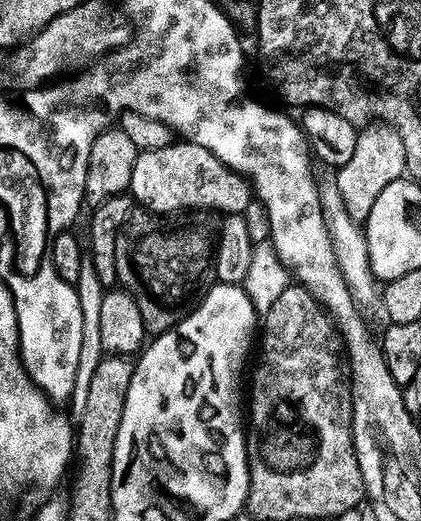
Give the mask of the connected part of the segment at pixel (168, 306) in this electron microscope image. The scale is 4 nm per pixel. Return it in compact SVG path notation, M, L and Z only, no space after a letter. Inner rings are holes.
M136 210L118 234L118 284L138 304L149 337L162 336L171 328L179 326L204 299L210 284L208 276L210 280L214 272L213 260L220 223L210 212L171 212L169 216L163 216L157 212Z

